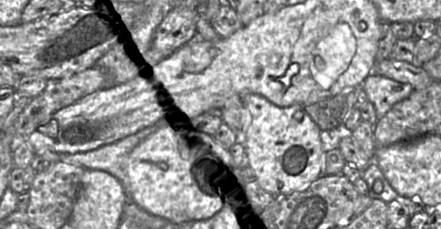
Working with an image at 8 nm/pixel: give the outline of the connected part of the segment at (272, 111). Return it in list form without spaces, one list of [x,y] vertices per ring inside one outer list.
[[[246,94],[243,104],[248,112],[250,124],[245,134],[248,160],[255,171],[257,181],[275,197],[282,197],[294,191],[305,189],[325,172],[326,153],[322,148],[320,128],[305,111],[304,106],[294,104],[279,107],[259,94]]]

